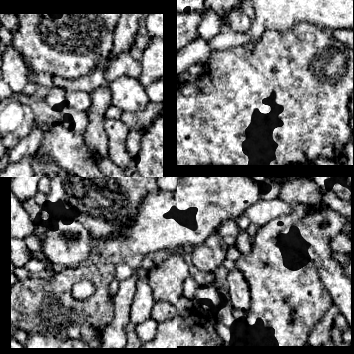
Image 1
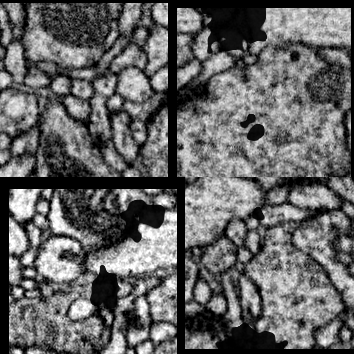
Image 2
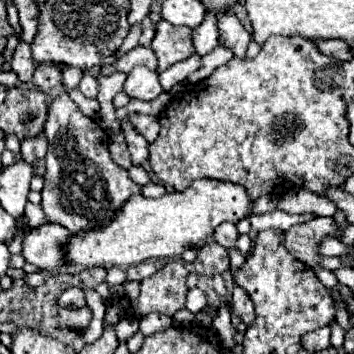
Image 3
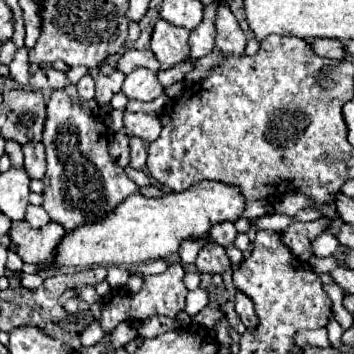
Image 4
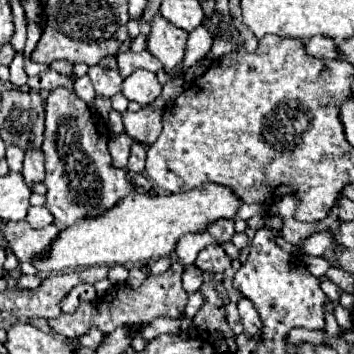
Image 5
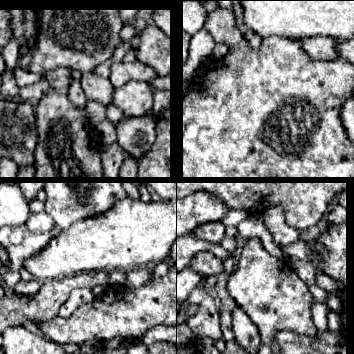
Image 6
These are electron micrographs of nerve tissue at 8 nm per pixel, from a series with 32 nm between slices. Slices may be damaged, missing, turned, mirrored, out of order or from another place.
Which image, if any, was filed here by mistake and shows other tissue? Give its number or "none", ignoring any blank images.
none

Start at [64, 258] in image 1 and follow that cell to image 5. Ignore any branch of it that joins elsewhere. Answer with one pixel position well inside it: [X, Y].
[24, 242]

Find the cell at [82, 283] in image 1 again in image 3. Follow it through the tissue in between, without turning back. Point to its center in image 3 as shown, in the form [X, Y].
[74, 296]

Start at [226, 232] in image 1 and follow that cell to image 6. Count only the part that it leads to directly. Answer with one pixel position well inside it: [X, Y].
[215, 232]

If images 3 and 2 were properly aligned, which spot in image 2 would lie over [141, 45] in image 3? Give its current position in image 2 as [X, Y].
[131, 48]

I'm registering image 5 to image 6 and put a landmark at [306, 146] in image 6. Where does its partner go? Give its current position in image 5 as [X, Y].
[301, 145]

